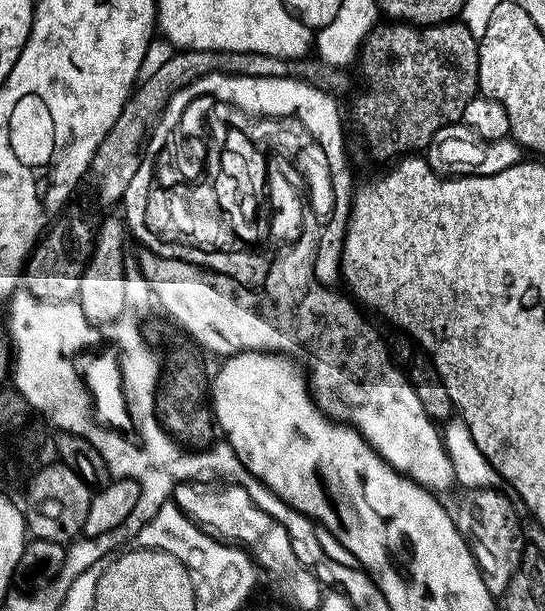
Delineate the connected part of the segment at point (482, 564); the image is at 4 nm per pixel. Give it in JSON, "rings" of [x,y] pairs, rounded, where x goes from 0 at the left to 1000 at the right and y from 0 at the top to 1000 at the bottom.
{"rings":[[[903,797],[862,802],[846,831],[835,836],[842,872],[857,885],[894,964],[906,971],[927,969],[952,925],[956,907],[967,900],[963,876],[956,871],[956,849],[941,831],[943,818],[932,809],[919,807]]]}

